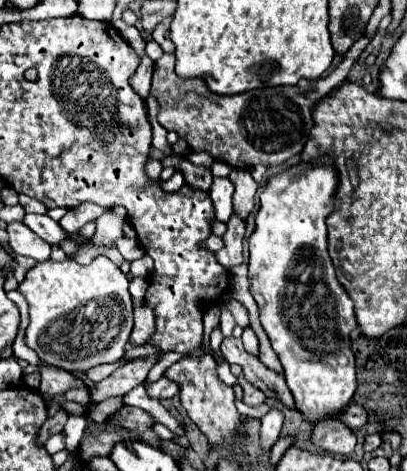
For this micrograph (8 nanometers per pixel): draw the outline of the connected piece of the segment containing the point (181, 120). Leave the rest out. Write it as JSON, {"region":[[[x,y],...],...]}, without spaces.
{"region":[[[359,38],[345,54],[343,62],[325,78],[303,78],[295,86],[267,86],[235,96],[221,96],[211,92],[201,78],[177,76],[175,54],[163,54],[155,62],[151,84],[151,94],[161,104],[157,120],[165,130],[175,130],[181,138],[185,138],[191,150],[207,150],[215,160],[225,162],[231,168],[249,170],[249,166],[255,164],[283,164],[285,160],[303,152],[313,126],[313,104],[347,78],[353,62],[359,58],[367,44],[369,40]]]}

